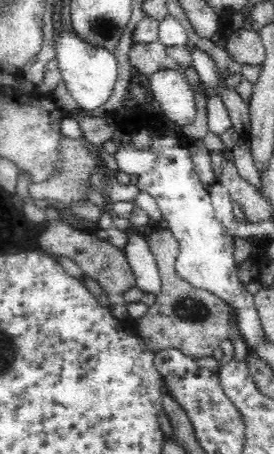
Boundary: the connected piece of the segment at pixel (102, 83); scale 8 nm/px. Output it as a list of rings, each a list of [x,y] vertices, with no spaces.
[[[63,27],[61,35],[57,37],[55,51],[57,51],[59,71],[63,75],[67,91],[71,93],[75,105],[79,105],[79,111],[93,111],[111,99],[117,77],[119,77],[119,63],[109,53],[109,49],[89,45],[75,29],[71,33],[67,33]]]

